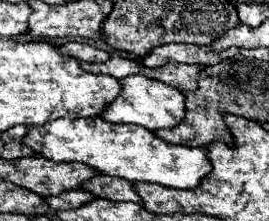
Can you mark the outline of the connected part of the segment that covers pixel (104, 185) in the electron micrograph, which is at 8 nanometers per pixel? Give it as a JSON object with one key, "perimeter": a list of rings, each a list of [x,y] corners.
{"perimeter":[[[101,174],[101,176],[95,176],[93,180],[85,182],[83,188],[89,190],[97,198],[107,198],[107,200],[115,200],[115,202],[129,200],[129,202],[141,204],[139,194],[135,192],[133,184],[129,184],[123,178],[111,178],[111,176],[103,176]]]}

